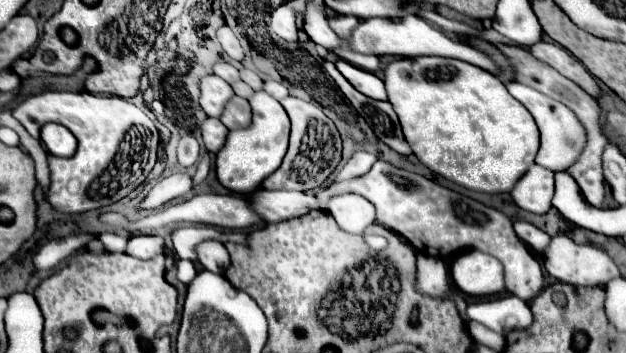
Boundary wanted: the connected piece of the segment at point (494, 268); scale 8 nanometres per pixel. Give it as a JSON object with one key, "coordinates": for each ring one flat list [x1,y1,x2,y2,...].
{"coordinates":[[479,250,457,256,451,266,451,278,453,284,469,296,491,296,505,290,501,263]]}

